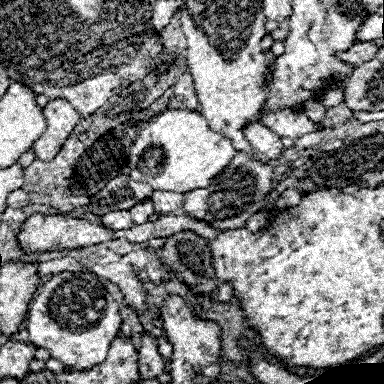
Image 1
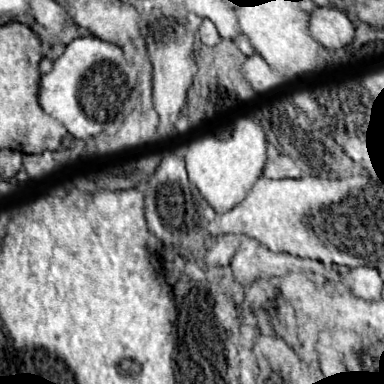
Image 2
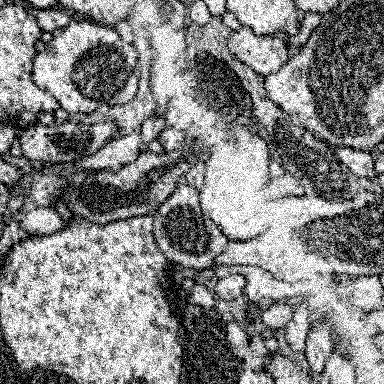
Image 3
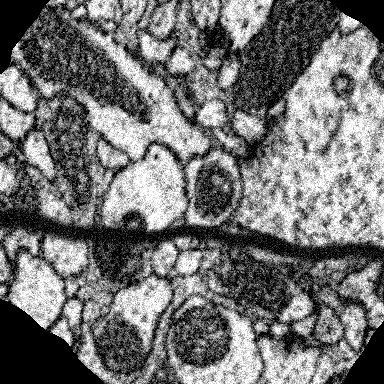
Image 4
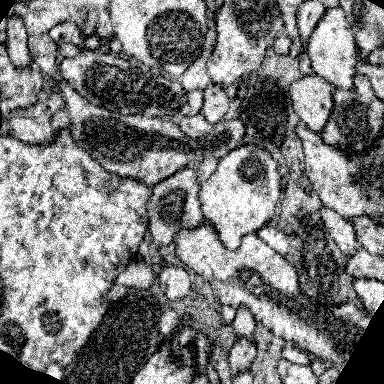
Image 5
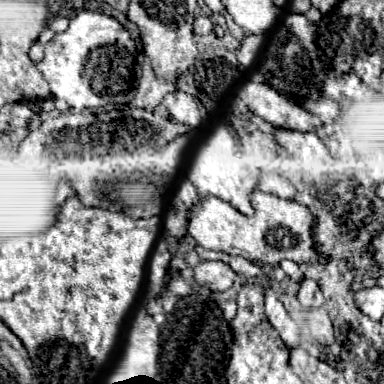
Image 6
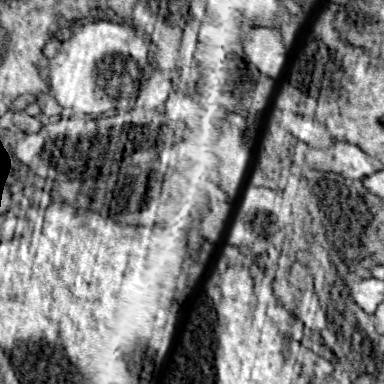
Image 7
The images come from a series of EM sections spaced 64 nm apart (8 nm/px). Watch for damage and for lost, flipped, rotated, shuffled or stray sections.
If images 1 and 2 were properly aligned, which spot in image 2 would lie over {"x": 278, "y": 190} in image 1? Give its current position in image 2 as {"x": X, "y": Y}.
{"x": 180, "y": 262}

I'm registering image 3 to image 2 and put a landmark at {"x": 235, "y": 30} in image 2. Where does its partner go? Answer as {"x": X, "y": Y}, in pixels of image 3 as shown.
{"x": 226, "y": 8}

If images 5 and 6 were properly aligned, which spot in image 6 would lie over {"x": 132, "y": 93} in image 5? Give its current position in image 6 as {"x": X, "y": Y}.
{"x": 102, "y": 143}

